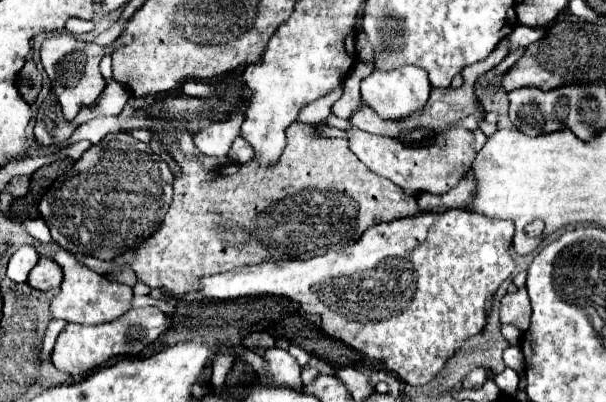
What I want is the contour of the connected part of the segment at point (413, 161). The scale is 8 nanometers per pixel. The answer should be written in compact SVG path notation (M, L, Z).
M453 126L445 132L437 132L433 136L433 146L407 146L397 138L361 132L359 128L349 128L345 130L345 134L349 140L349 148L359 156L363 164L367 164L375 174L399 184L407 194L415 194L419 190L443 194L451 190L469 172L471 162L477 156L477 150L473 146L473 132L463 126Z

